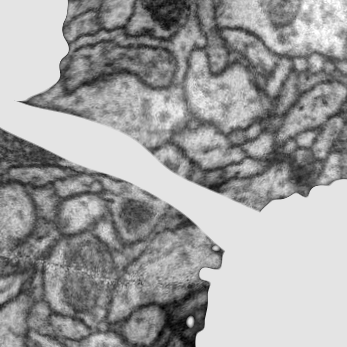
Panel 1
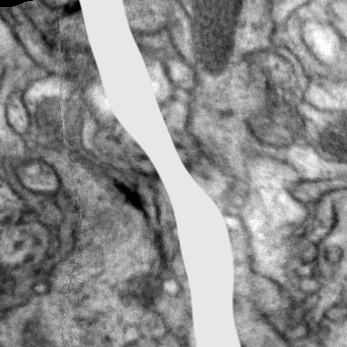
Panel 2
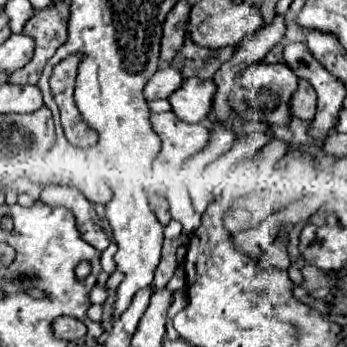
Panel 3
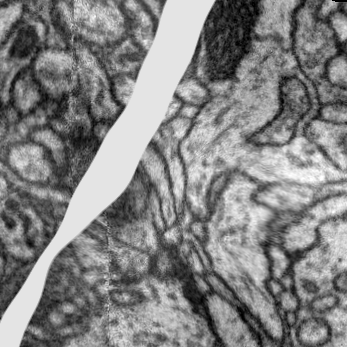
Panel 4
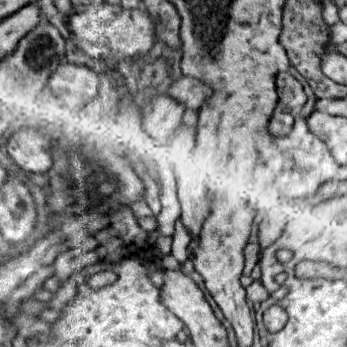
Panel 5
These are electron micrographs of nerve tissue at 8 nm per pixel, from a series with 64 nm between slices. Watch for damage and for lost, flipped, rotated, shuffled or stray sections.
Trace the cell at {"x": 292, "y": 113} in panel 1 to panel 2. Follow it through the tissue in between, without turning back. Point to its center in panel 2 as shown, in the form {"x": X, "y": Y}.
{"x": 271, "y": 299}

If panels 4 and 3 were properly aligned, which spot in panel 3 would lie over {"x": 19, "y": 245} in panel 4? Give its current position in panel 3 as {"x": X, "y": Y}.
{"x": 333, "y": 249}

